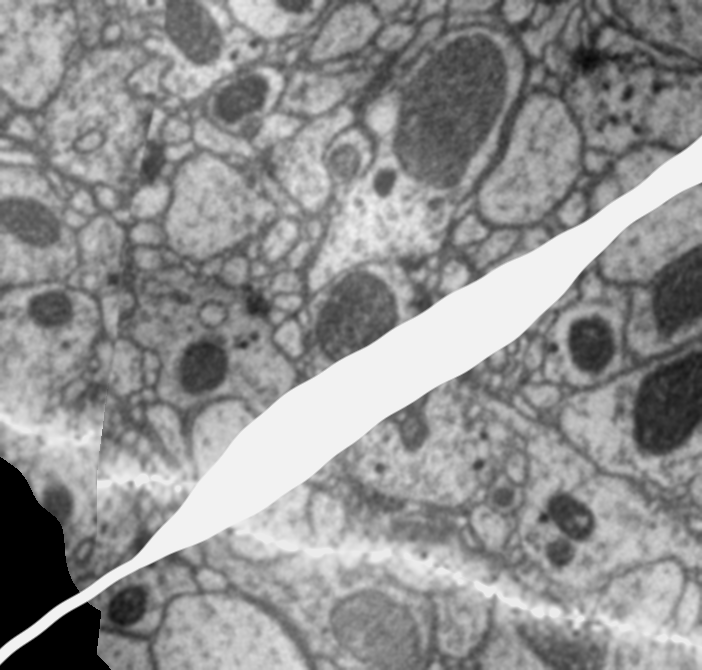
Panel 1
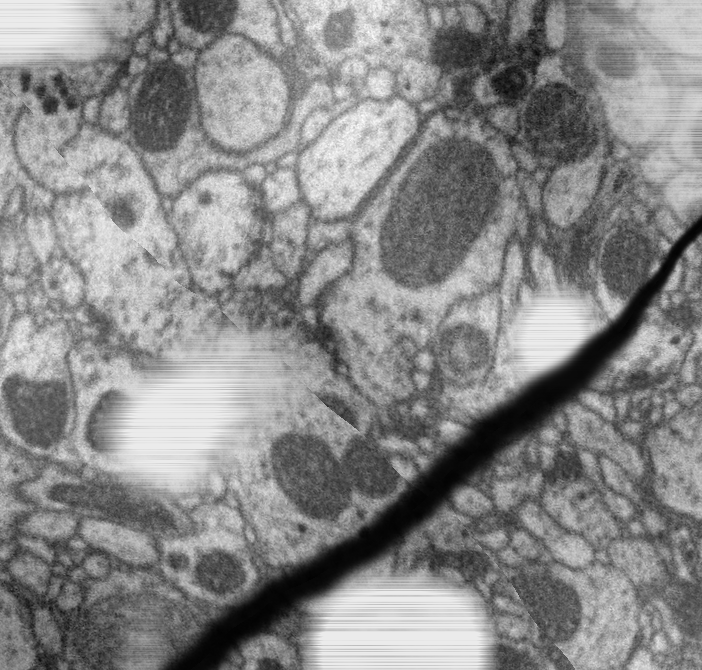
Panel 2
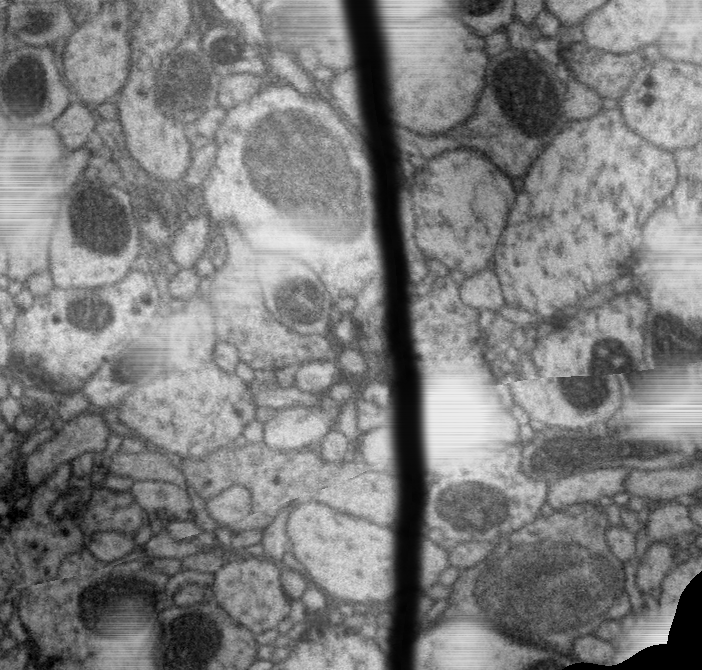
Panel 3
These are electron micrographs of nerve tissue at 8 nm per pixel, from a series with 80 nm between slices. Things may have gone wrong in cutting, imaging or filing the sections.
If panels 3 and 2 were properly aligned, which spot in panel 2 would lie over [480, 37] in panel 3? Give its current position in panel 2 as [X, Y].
[201, 49]

